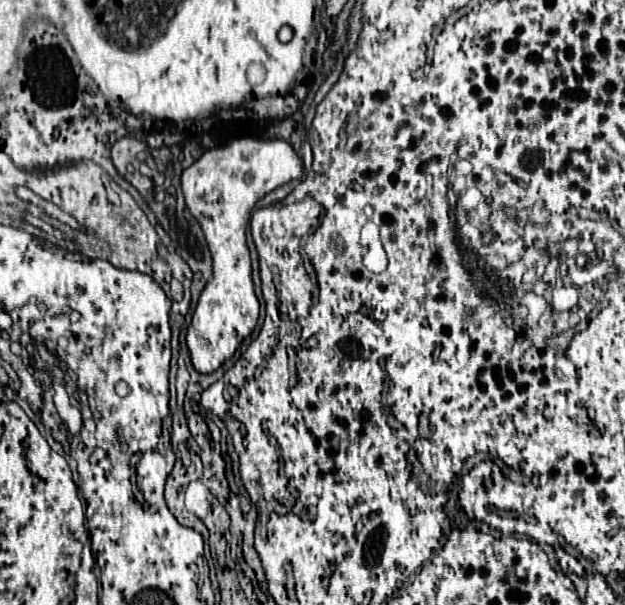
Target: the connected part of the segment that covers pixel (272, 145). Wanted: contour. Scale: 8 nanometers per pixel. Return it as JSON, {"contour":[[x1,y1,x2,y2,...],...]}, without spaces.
{"contour":[[260,137,230,139,224,147,204,151,200,159,182,171,186,207,198,219,212,253,212,279,202,289,186,333,190,359,198,373,220,369,254,331,260,305,254,295,250,249,246,245,250,213,260,197,292,179,300,179,302,171,302,159,288,141]]}

